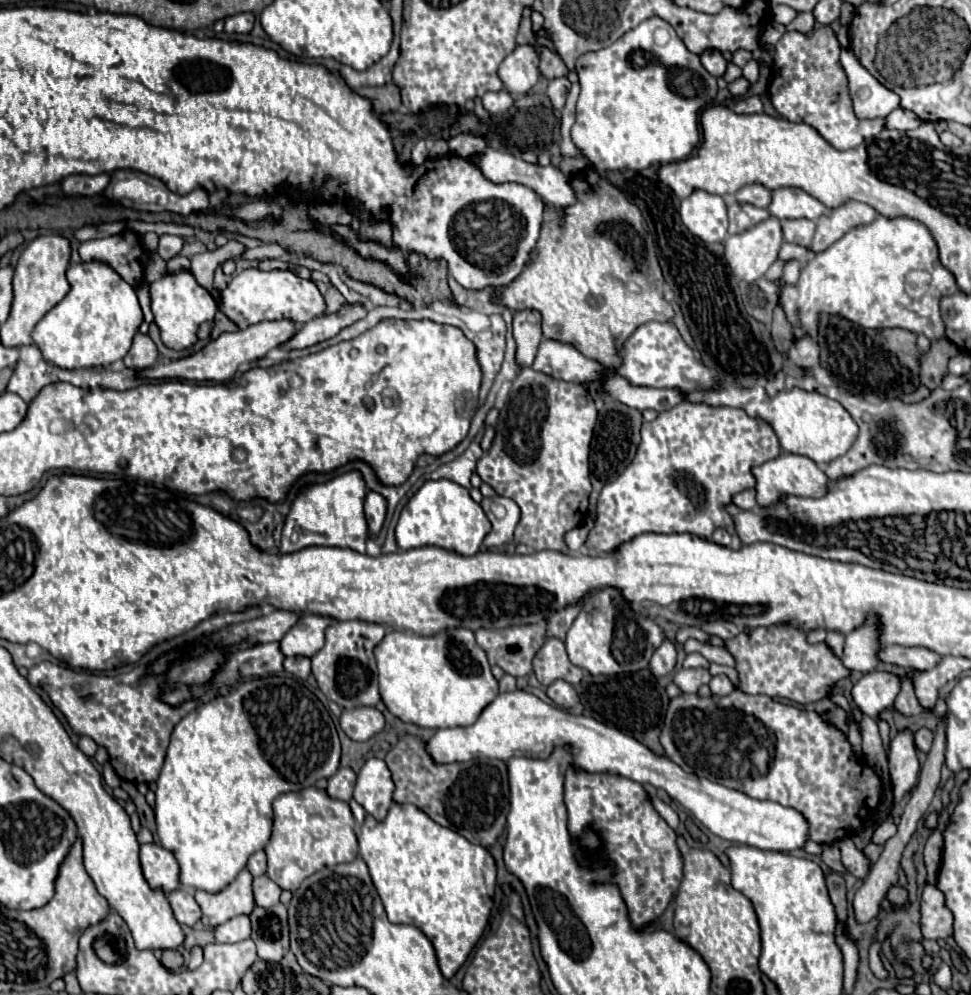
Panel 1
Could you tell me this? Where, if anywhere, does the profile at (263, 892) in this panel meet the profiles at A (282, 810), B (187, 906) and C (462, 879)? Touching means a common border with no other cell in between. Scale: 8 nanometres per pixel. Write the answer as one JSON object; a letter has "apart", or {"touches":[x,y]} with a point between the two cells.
{"A":{"touches":[273,881]},"B":"apart","C":"apart"}

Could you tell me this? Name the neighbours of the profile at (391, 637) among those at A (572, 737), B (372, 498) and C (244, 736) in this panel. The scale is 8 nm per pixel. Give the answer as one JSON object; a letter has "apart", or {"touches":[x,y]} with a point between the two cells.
{"A":{"touches":[476,718]},"B":"apart","C":"apart"}

